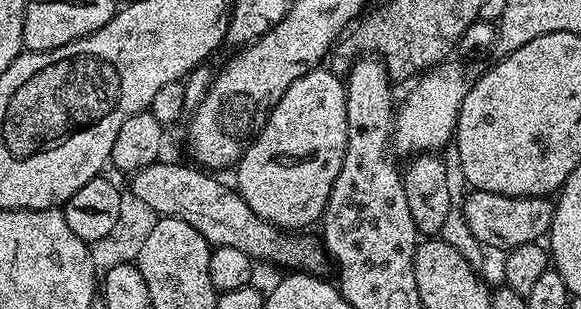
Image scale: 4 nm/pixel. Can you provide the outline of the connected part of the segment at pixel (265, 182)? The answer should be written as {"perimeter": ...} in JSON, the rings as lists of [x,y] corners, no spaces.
{"perimeter":[[[314,69],[308,71],[303,77],[299,77],[292,85],[291,89],[287,89],[287,93],[283,93],[283,97],[279,97],[279,101],[273,106],[273,111],[269,114],[269,120],[265,122],[265,126],[256,132],[255,138],[246,146],[244,155],[237,160],[235,164],[235,172],[237,171],[236,190],[243,197],[243,201],[247,201],[247,205],[261,219],[266,219],[268,223],[273,224],[278,229],[309,229],[309,227],[318,222],[321,216],[325,214],[325,206],[331,197],[331,189],[335,185],[335,177],[339,177],[339,169],[343,169],[343,157],[347,149],[347,101],[345,100],[345,84],[342,76],[334,75],[332,70]]]}

